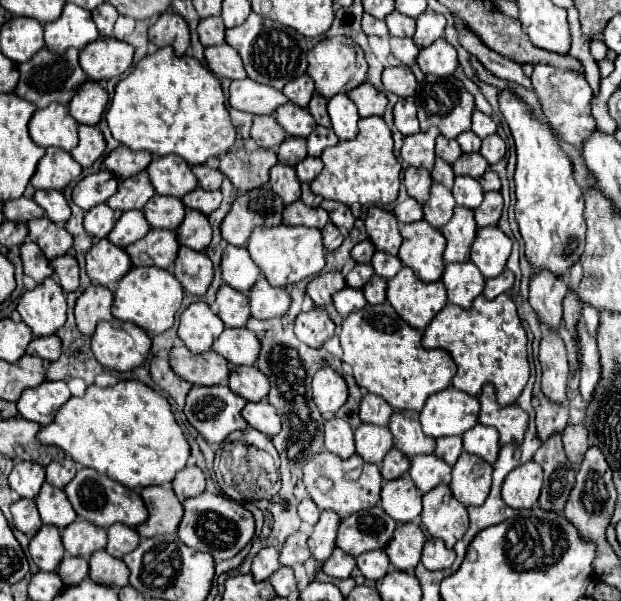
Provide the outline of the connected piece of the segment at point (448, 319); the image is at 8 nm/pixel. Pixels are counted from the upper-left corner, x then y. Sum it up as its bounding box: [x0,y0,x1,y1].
[423,294,529,406]

